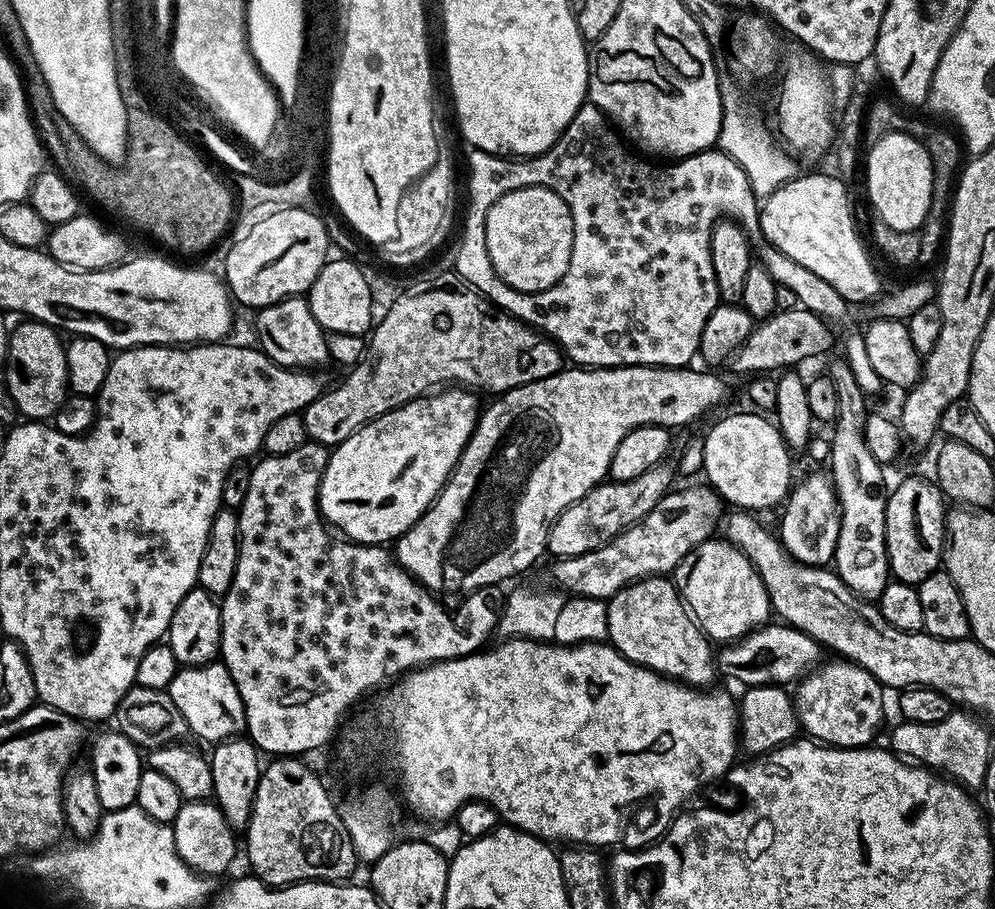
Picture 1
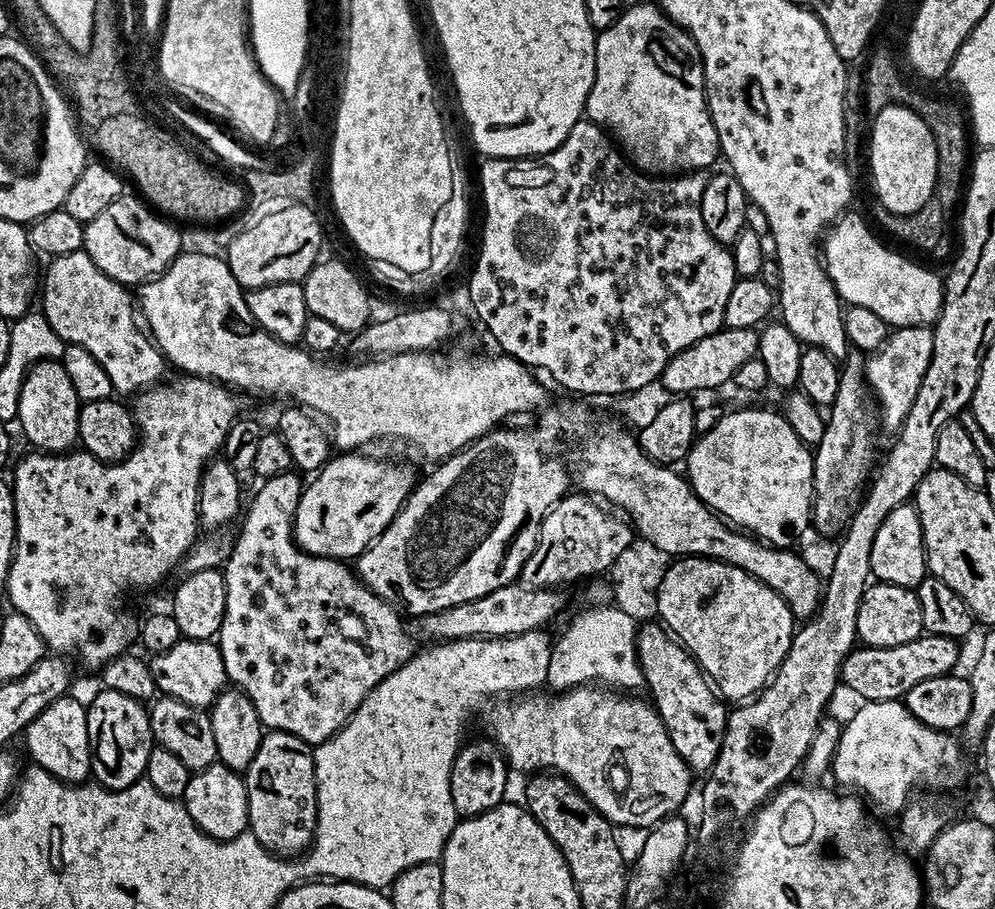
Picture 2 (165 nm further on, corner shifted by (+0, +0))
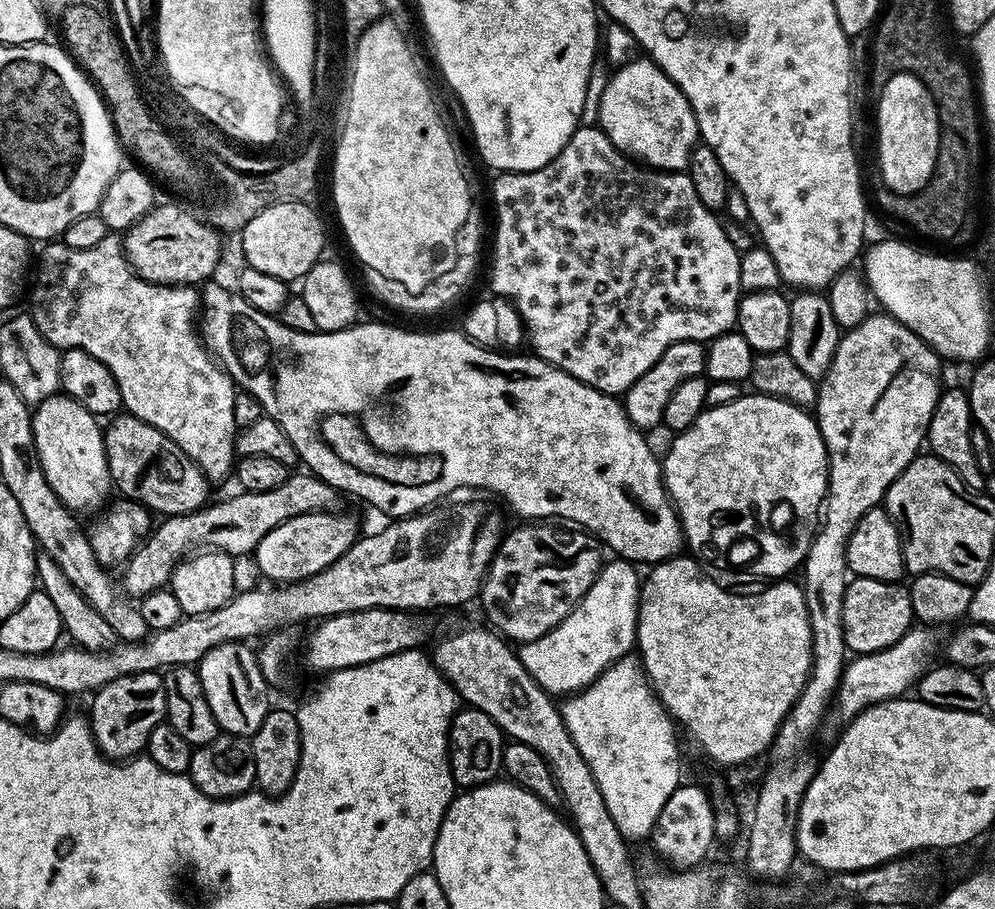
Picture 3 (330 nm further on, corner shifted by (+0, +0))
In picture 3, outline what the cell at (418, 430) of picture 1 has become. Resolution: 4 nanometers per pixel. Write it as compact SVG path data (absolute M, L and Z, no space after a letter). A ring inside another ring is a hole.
M340 510L331 512L311 512L298 518L282 522L262 542L258 542L254 553L256 564L265 576L265 581L290 584L293 580L305 580L330 566L339 556L358 539L356 520L352 516L343 516Z

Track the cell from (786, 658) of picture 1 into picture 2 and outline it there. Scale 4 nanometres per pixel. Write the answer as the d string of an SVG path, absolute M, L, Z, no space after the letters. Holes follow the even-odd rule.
M922 634L914 638L914 642L902 642L902 646L889 648L853 647L840 663L840 680L861 701L882 702L883 700L903 701L905 694L918 686L918 682L926 682L926 678L947 676L960 660L961 645L949 636L933 636Z

